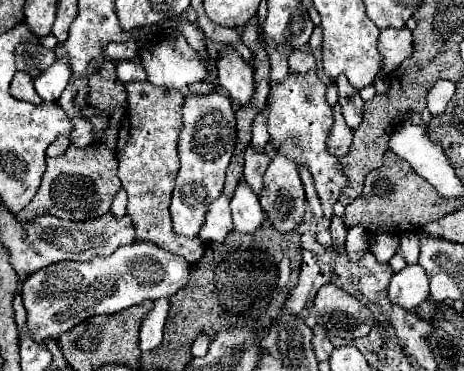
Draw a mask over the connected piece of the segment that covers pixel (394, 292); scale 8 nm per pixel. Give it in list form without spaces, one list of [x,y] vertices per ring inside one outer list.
[[[408,265],[404,271],[392,275],[388,285],[390,301],[402,305],[402,309],[414,309],[424,299],[428,299],[428,277],[420,265]]]

